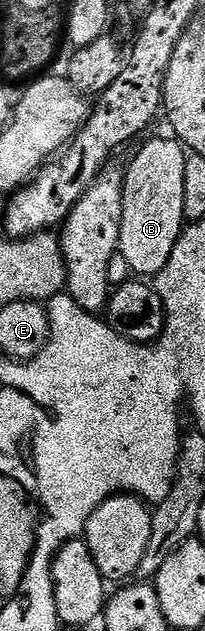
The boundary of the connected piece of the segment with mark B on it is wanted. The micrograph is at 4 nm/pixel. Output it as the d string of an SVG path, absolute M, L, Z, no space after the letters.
M146 138L123 181L125 203L119 254L127 257L129 270L137 277L158 275L163 265L167 265L187 223L183 201L189 155L176 138L168 138Z

